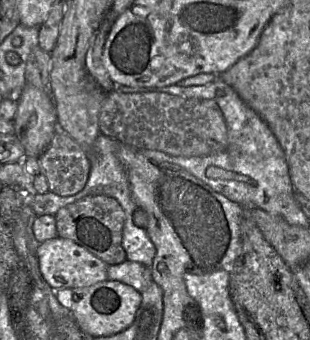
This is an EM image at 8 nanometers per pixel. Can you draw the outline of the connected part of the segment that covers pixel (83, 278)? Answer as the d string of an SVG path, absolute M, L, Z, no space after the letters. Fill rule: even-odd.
M56 237L39 244L39 269L52 290L84 288L108 280L108 264L70 239Z

